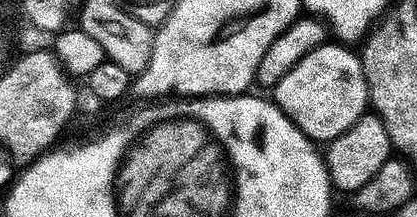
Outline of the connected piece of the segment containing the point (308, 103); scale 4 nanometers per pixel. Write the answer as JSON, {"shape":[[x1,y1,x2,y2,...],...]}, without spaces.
{"shape":[[323,44,302,60,272,90,272,100,315,144,331,144,366,115,370,89,362,59,346,44]]}

